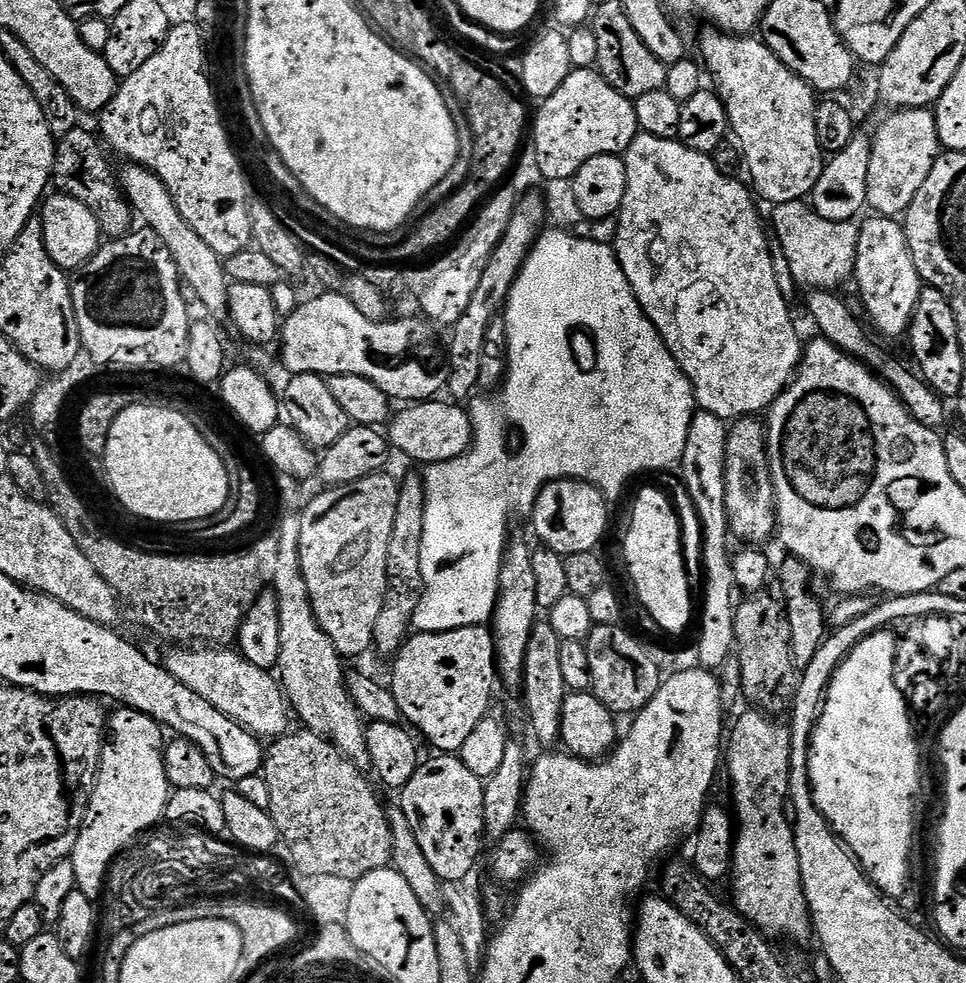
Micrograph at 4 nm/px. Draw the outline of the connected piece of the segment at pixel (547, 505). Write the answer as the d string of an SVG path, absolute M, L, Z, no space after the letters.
M552 480L541 488L538 498L534 502L530 519L532 528L536 531L536 536L541 545L550 550L554 550L559 556L565 557L570 554L582 554L599 549L600 539L604 536L604 531L608 528L608 504L603 492L592 484L587 484L584 480Z

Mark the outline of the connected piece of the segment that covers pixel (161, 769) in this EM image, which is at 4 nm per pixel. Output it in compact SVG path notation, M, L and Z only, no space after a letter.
M121 707L116 711L120 712L113 716L111 713L106 724L106 739L104 751L100 754L96 786L92 789L84 825L80 827L78 842L70 857L78 891L93 902L99 901L99 896L101 899L105 891L106 877L117 859L115 856L140 838L135 836L142 835L147 828L165 819L170 795L163 753L165 729L133 708Z

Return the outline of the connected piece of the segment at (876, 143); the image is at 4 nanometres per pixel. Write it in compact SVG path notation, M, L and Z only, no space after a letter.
M931 107L901 108L887 113L888 117L871 133L870 174L866 174L867 207L877 216L903 217L914 194L922 190L926 174L934 170L934 162L942 155L938 138L936 114Z

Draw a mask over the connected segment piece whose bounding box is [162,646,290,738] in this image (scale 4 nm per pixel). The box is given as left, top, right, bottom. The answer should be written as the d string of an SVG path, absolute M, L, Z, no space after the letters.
M176 646L171 650L173 652L168 657L163 657L164 669L170 674L174 674L174 678L178 678L178 682L182 682L182 686L190 686L190 690L194 690L194 694L202 694L202 698L206 698L206 702L210 702L210 706L214 710L226 714L234 722L241 724L247 732L253 732L255 736L261 738L275 738L283 736L289 731L290 705L279 679L271 671L259 669L239 651L228 652L232 650L224 646Z

